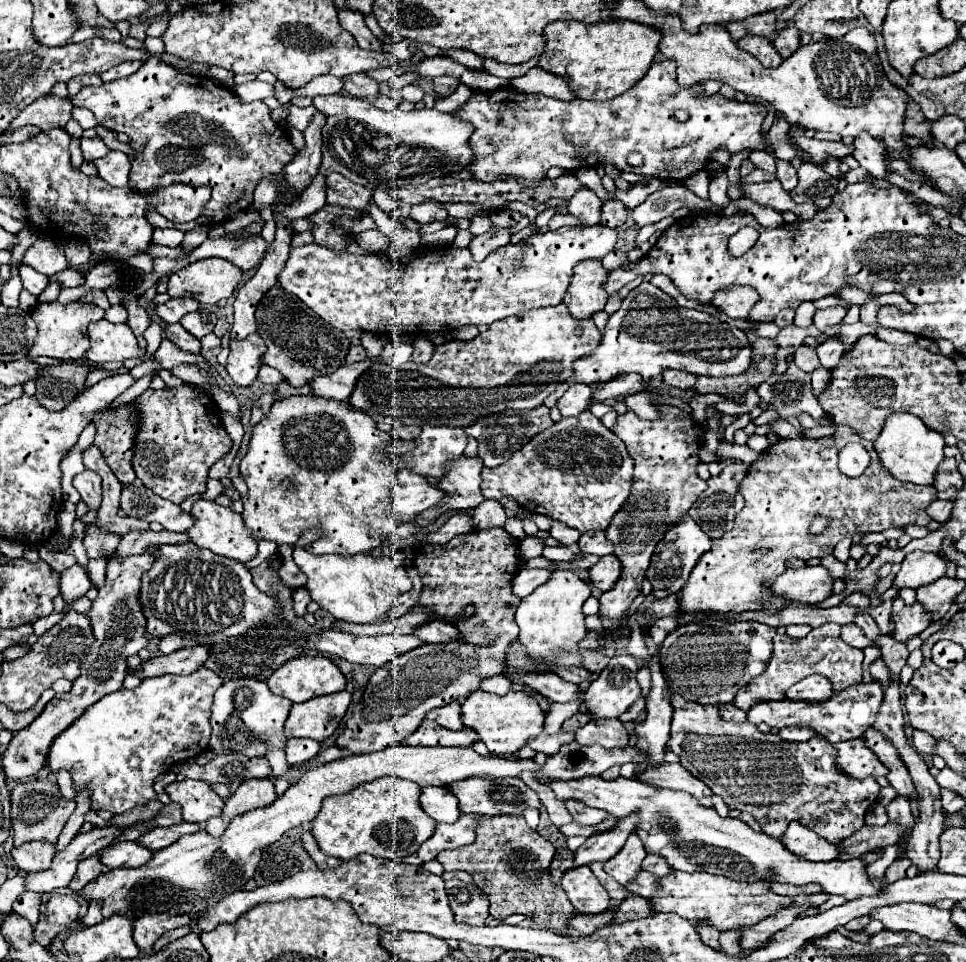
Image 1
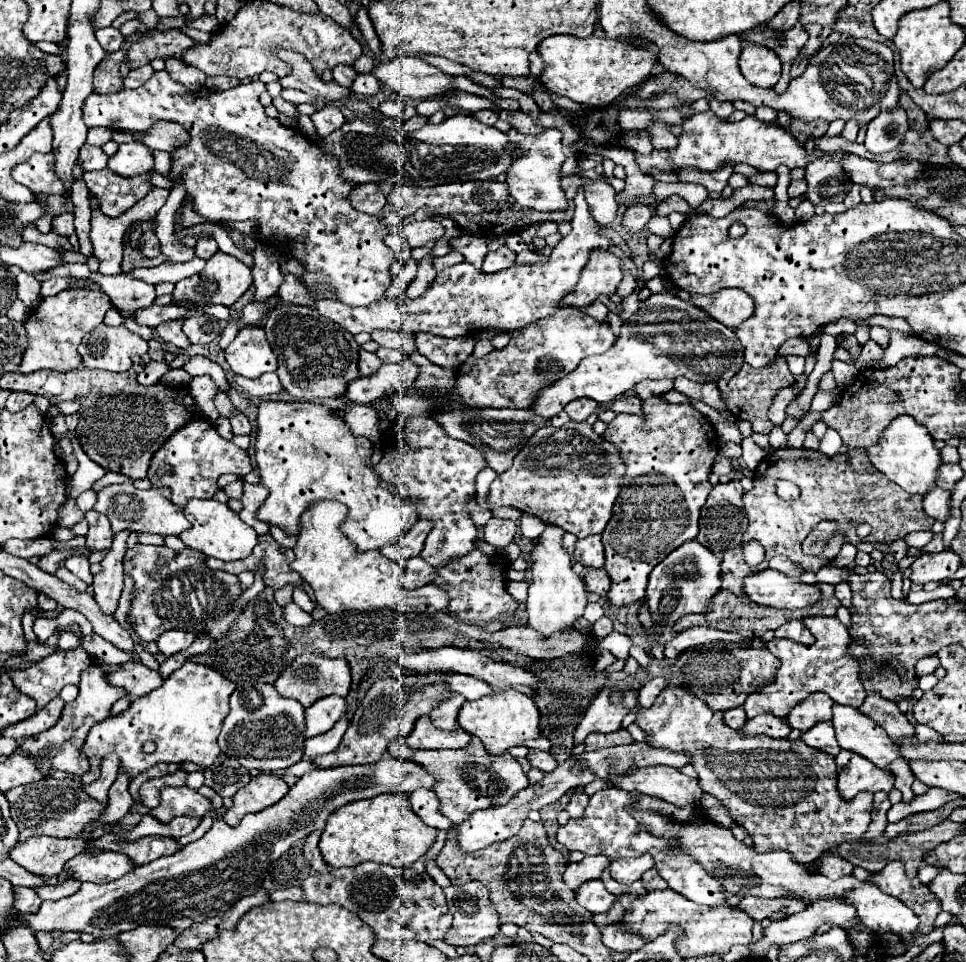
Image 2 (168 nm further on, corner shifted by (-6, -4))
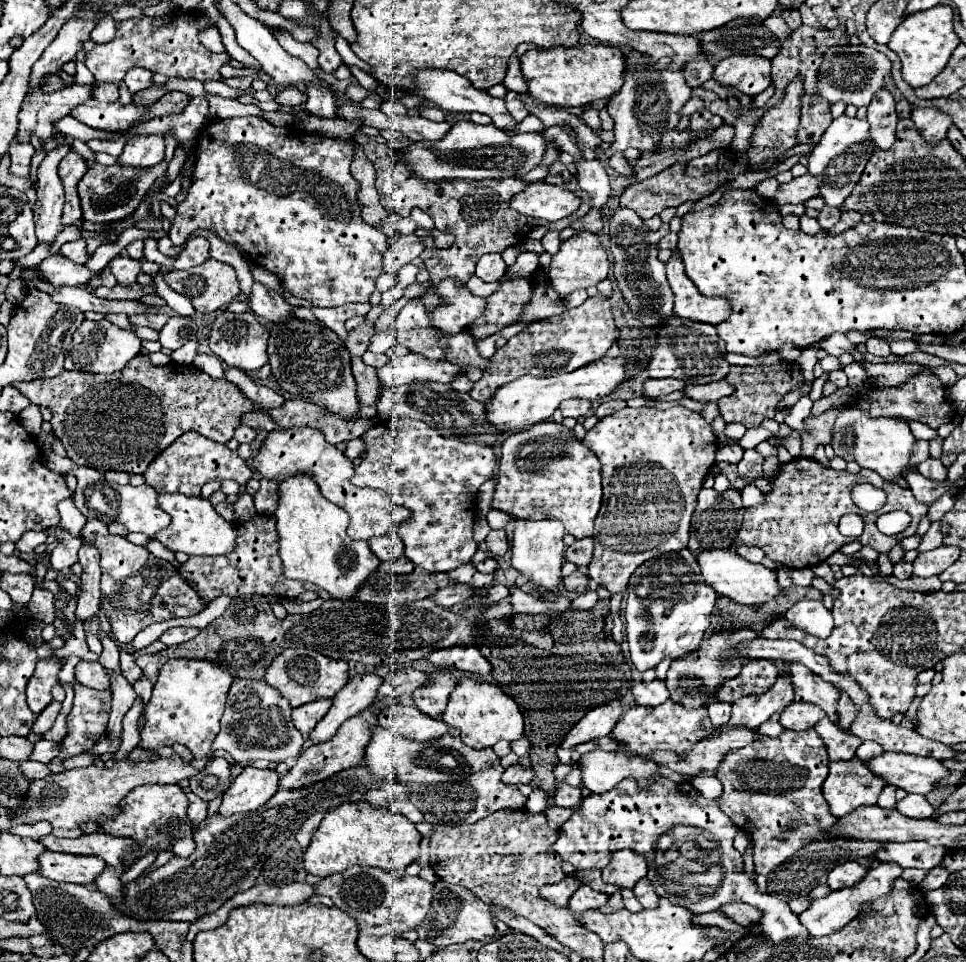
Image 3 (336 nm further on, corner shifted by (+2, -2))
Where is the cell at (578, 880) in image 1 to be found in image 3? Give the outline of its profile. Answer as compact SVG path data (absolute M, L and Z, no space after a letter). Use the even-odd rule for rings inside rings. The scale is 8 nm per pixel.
M583 884L569 900L569 908L577 914L585 912L585 910L595 910L595 908L601 908L607 904L607 894L601 894L601 892L595 892L589 884Z

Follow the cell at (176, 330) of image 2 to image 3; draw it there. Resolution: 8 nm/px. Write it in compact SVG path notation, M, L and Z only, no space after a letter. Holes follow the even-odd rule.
M153 312L153 314L149 314L149 316L131 316L129 320L131 320L131 324L135 324L135 326L149 326L149 328L153 328L153 330L159 332L159 330L165 326L165 322L169 320L169 316L163 314L163 312Z

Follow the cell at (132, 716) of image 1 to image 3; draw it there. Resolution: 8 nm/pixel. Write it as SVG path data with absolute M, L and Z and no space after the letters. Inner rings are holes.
M171 658L163 664L157 684L153 686L153 696L143 710L141 748L157 750L163 746L183 744L191 750L193 758L207 758L211 744L219 732L219 720L223 716L227 690L233 684L233 676L223 672L219 666L205 660L179 660Z

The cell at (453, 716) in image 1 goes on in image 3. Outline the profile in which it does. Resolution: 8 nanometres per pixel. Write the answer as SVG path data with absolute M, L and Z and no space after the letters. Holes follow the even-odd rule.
M439 670L431 672L429 682L413 692L415 706L423 714L427 714L431 718L439 718L449 702L449 694L453 692L455 684L457 682L449 672L439 672Z

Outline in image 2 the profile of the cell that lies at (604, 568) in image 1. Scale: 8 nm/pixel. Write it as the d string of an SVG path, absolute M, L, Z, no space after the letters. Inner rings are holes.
M599 568L599 570L589 570L589 572L585 574L583 582L585 582L587 592L599 594L599 596L607 594L607 592L609 592L609 586L611 586L611 580L609 580L609 576L607 576L607 572L605 572L603 568Z

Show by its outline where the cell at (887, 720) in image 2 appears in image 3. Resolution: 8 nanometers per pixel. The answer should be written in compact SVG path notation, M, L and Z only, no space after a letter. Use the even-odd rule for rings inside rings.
M841 694L839 698L839 716L841 716L841 726L849 728L853 722L855 722L855 716L859 714L859 710L855 708L855 702L847 696L847 694Z

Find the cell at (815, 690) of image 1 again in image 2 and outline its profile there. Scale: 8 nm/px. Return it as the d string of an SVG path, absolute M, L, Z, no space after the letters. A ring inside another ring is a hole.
M813 692L809 698L799 702L787 716L787 722L791 728L797 728L799 732L807 732L815 724L823 720L831 720L831 706L833 700L825 692Z

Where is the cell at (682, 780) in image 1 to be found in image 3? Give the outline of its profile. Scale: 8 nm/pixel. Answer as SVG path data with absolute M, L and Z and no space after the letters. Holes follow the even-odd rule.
M595 750L579 760L583 772L583 784L591 792L609 792L621 780L633 778L639 788L647 788L651 778L659 774L659 766L653 760L645 760L641 756L627 756L625 752L603 752Z

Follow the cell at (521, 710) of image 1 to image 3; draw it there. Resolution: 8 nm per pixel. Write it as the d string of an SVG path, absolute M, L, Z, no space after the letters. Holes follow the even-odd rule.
M461 678L455 690L449 696L449 704L441 714L441 720L447 726L453 726L461 732L463 744L471 748L495 746L499 740L519 740L523 738L523 716L519 706L511 696L507 696L499 684L479 682L473 678Z

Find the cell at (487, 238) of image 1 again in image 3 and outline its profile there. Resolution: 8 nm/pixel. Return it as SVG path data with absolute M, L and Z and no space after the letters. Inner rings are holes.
M489 252L489 254L485 254L485 256L479 258L475 274L481 280L485 280L485 282L495 282L495 280L499 280L505 274L505 268L507 268L507 264L503 262L501 254Z

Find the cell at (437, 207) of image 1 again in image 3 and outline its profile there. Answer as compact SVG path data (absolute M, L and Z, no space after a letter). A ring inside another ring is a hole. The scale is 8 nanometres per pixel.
M415 232L413 234L403 234L397 238L397 242L385 252L385 258L383 258L383 266L385 266L385 272L387 274L393 274L397 276L399 268L407 262L411 262L413 258L417 258L421 252L423 252L423 238L417 236Z

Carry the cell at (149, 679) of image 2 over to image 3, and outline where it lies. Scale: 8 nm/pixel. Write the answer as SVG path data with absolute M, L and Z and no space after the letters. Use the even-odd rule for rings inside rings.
M79 662L75 666L75 678L95 690L111 690L111 670L99 662Z

